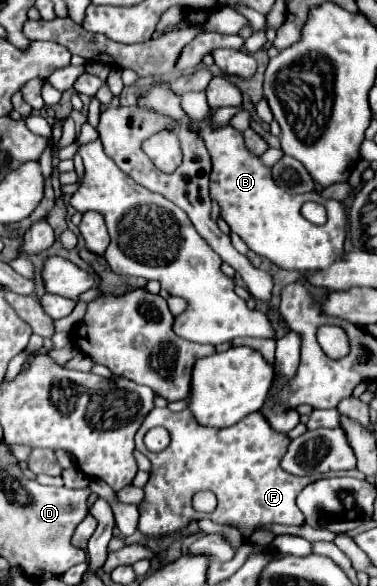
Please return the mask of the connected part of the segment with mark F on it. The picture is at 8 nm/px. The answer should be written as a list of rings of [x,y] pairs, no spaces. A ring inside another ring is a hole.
[[[168,407],[152,409],[136,433],[136,449],[152,463],[150,479],[144,487],[144,501],[138,505],[138,531],[146,537],[160,539],[206,517],[214,523],[236,527],[246,543],[262,525],[304,525],[296,495],[308,485],[308,475],[296,477],[280,467],[288,445],[288,435],[274,431],[264,413],[250,413],[240,425],[232,425],[232,429],[204,429],[192,421],[188,409],[180,413],[172,413]],[[154,425],[168,429],[172,439],[160,453],[148,451],[142,441],[146,431]],[[204,489],[212,491],[218,499],[218,507],[208,515],[192,509],[192,495]]]

